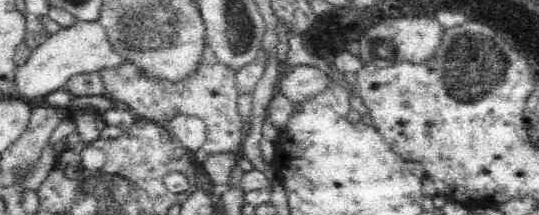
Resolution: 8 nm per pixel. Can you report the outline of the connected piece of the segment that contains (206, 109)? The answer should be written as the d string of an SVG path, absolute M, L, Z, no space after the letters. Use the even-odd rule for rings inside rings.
M209 45L204 46L197 70L177 82L147 78L135 63L127 60L119 66L99 70L98 73L108 90L107 96L118 105L130 109L138 118L165 124L180 114L196 116L202 118L208 128L205 144L207 154L239 150L239 144L244 139L244 129L237 112L236 72L219 62Z

